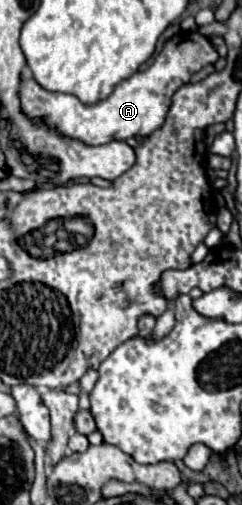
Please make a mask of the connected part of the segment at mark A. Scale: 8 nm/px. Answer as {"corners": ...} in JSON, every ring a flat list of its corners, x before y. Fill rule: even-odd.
{"corners":[[180,32,172,36,164,50,156,56,156,60,146,68,136,72,134,76,122,80,114,92,92,106,84,106,76,96,48,92,36,84,28,70,24,70,20,78,20,108,30,120,42,120,48,130,64,136,80,140,88,146,108,144,110,140,126,140,130,136,146,138,156,128,162,126,166,112,172,104,172,94,182,86,188,84,192,74,196,74,206,64,214,64,218,60,218,52,212,48,210,40,200,32]]}

